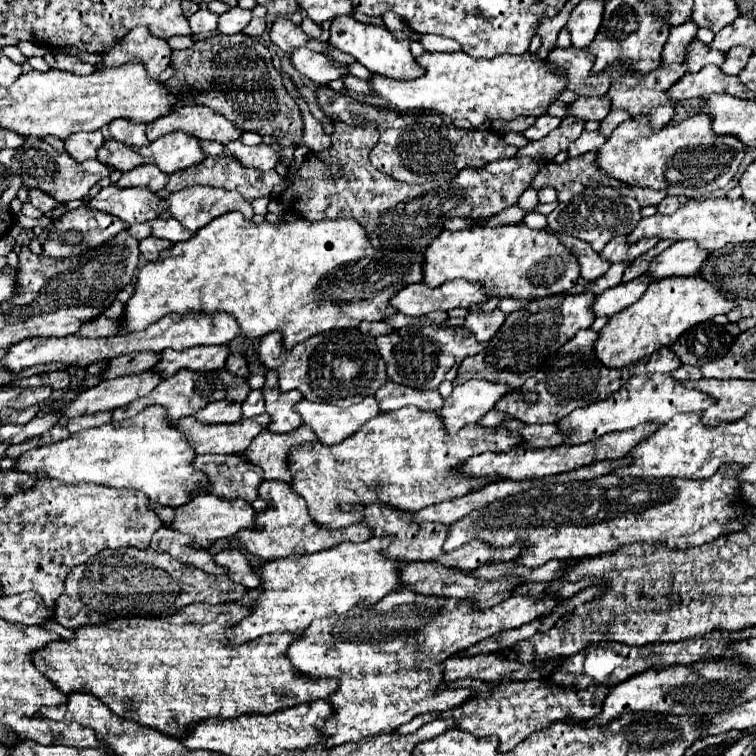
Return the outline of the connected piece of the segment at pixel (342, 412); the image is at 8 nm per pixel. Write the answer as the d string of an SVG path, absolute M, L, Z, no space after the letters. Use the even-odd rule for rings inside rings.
M366 396L366 400L350 408L338 408L334 404L318 404L318 402L300 400L296 404L296 412L300 414L302 422L316 432L318 442L330 446L330 444L342 442L346 436L356 432L360 424L376 416L380 410L374 396Z

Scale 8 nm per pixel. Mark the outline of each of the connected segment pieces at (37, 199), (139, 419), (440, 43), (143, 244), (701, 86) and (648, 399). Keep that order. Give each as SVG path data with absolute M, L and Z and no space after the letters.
M30 190L28 192L28 200L30 200L30 204L34 206L34 208L38 208L40 212L50 212L58 202L56 200L52 200L52 196L48 198L44 192L40 192L40 190Z
M148 406L128 420L80 430L66 440L34 448L16 460L14 470L62 484L96 482L110 488L136 490L160 506L176 508L196 494L198 484L206 484L206 476L192 468L194 456L184 434L166 420L164 408Z
M422 34L420 44L428 52L462 52L462 48L460 48L460 44L456 44L456 40L434 36L434 34Z
M148 236L148 238L140 240L140 252L146 260L156 260L160 250L164 250L168 246L170 246L168 240L162 240L162 238L156 238L156 236Z
M709 65L698 74L684 74L668 92L672 100L704 98L708 94L732 94L736 98L754 96L736 76L726 76L718 66Z
M652 374L652 376L632 376L620 392L610 396L608 400L600 400L596 404L576 408L568 416L556 422L558 430L564 434L564 444L584 444L590 440L596 440L598 436L604 436L608 432L620 432L628 428L636 428L644 422L656 422L664 424L664 420L670 420L676 414L682 412L702 412L708 406L712 406L712 398L708 394L702 394L698 390L684 388L678 380L664 376L664 374Z

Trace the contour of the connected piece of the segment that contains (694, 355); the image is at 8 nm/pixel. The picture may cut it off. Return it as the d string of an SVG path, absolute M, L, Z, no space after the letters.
M702 322L686 330L670 350L680 358L682 364L702 366L710 360L716 360L728 352L732 346L732 336L724 326L714 322Z

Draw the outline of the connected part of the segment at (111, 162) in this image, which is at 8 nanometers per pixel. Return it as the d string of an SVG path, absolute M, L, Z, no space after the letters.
M108 138L108 140L104 142L104 146L100 148L98 160L100 160L102 164L108 164L110 168L120 170L120 172L128 172L128 170L132 170L132 168L136 168L136 166L142 166L142 164L148 164L148 162L150 162L148 158L138 156L132 148L124 146L124 144L120 144L120 142L112 140L112 138Z

